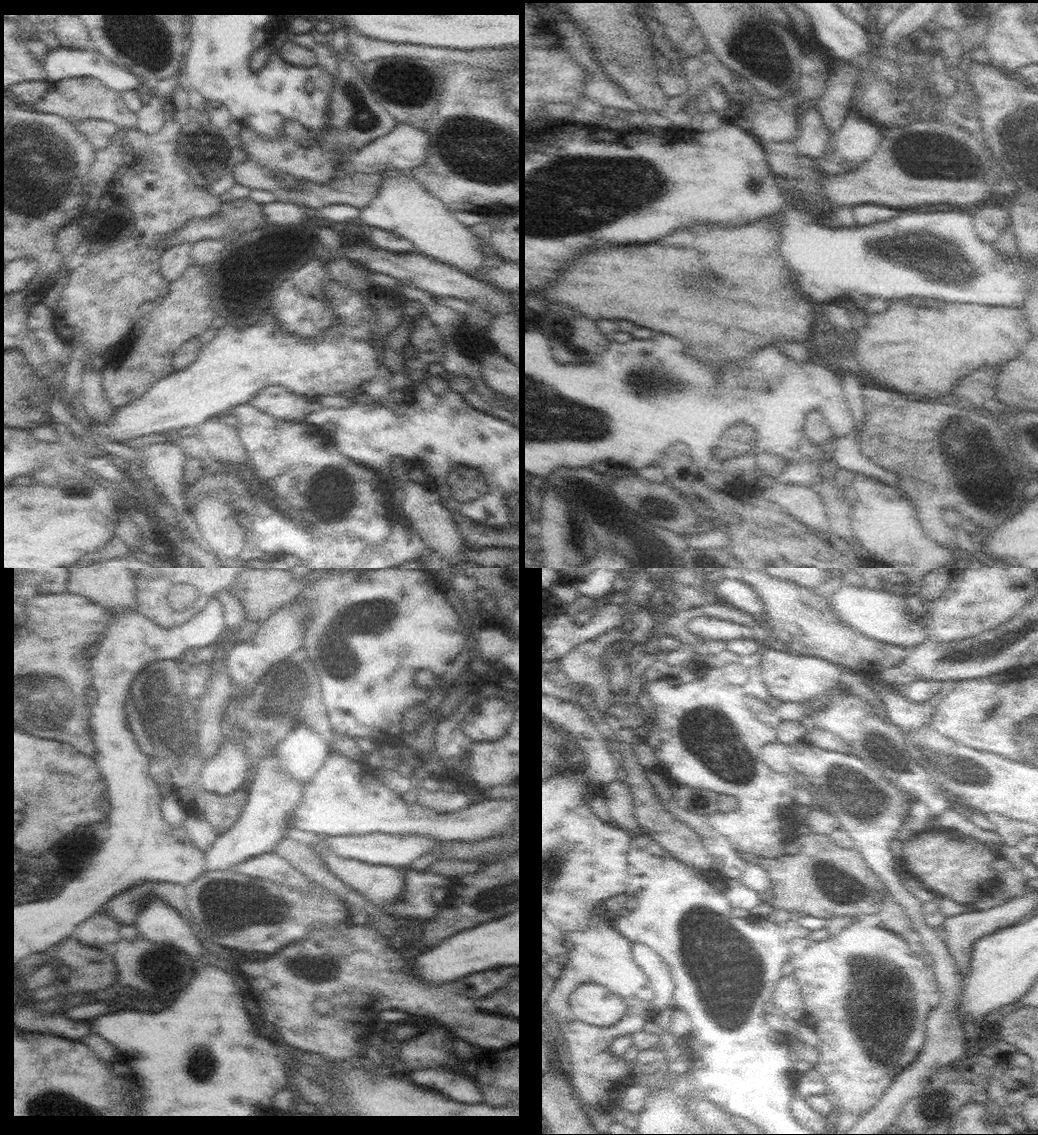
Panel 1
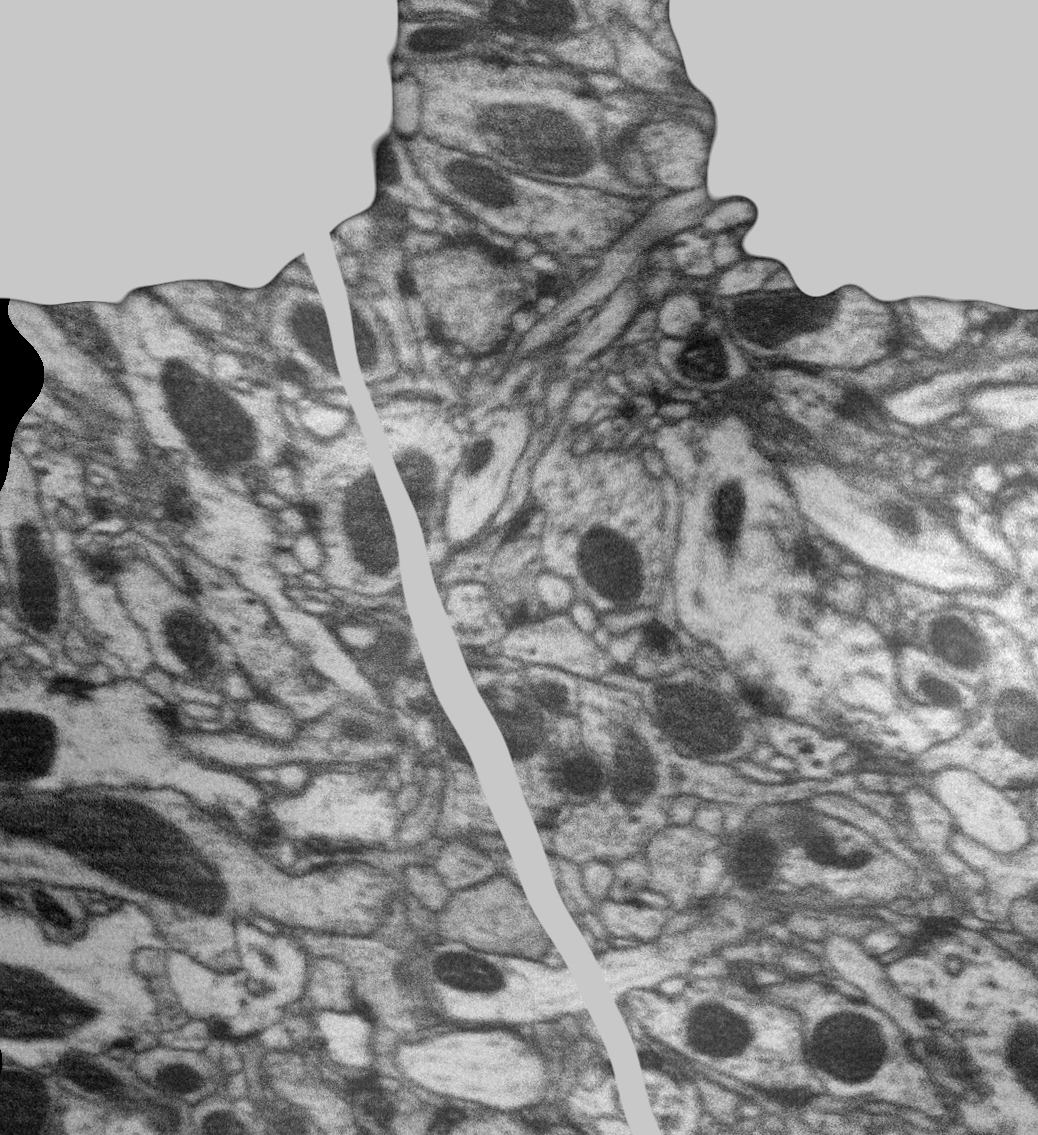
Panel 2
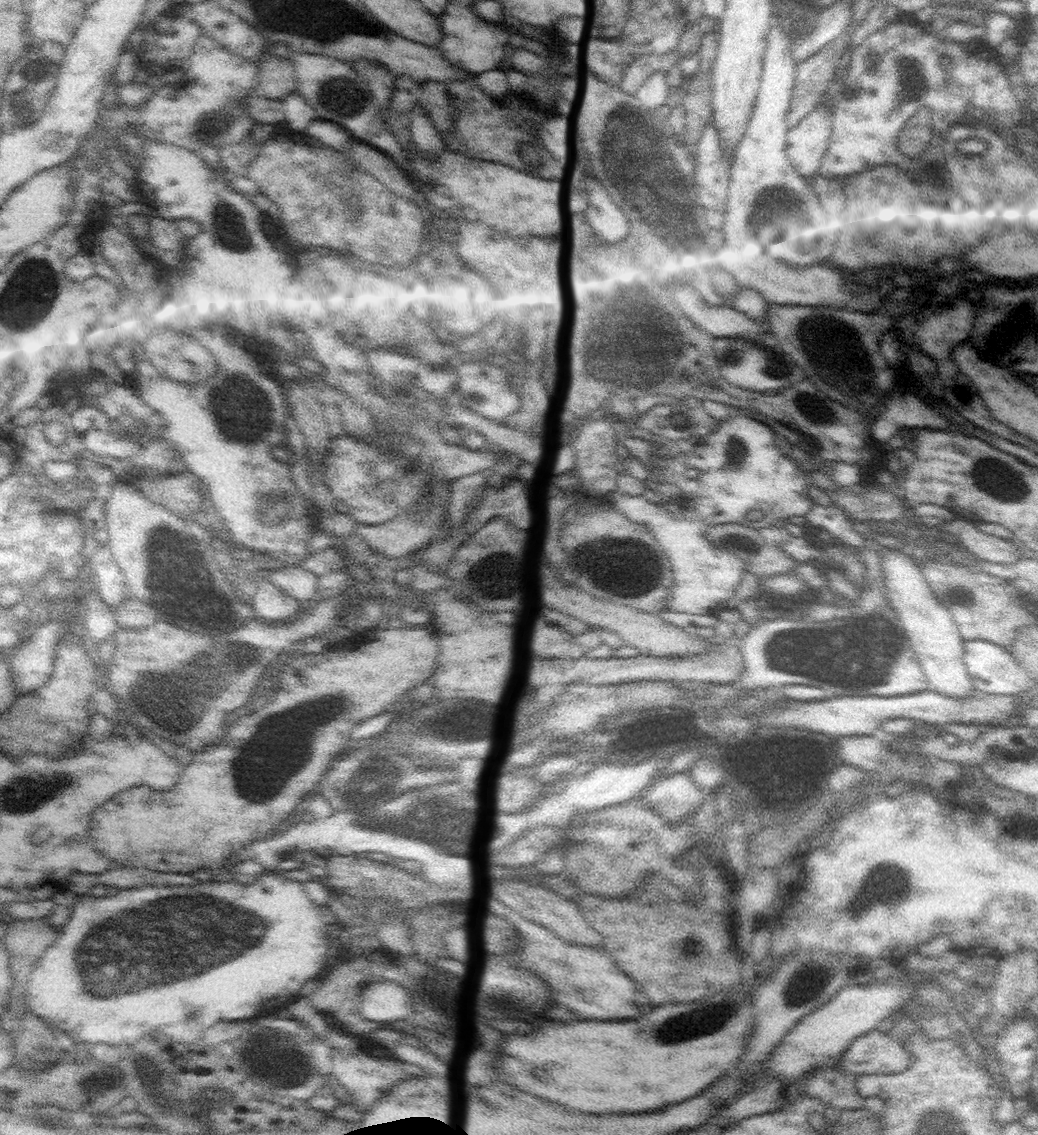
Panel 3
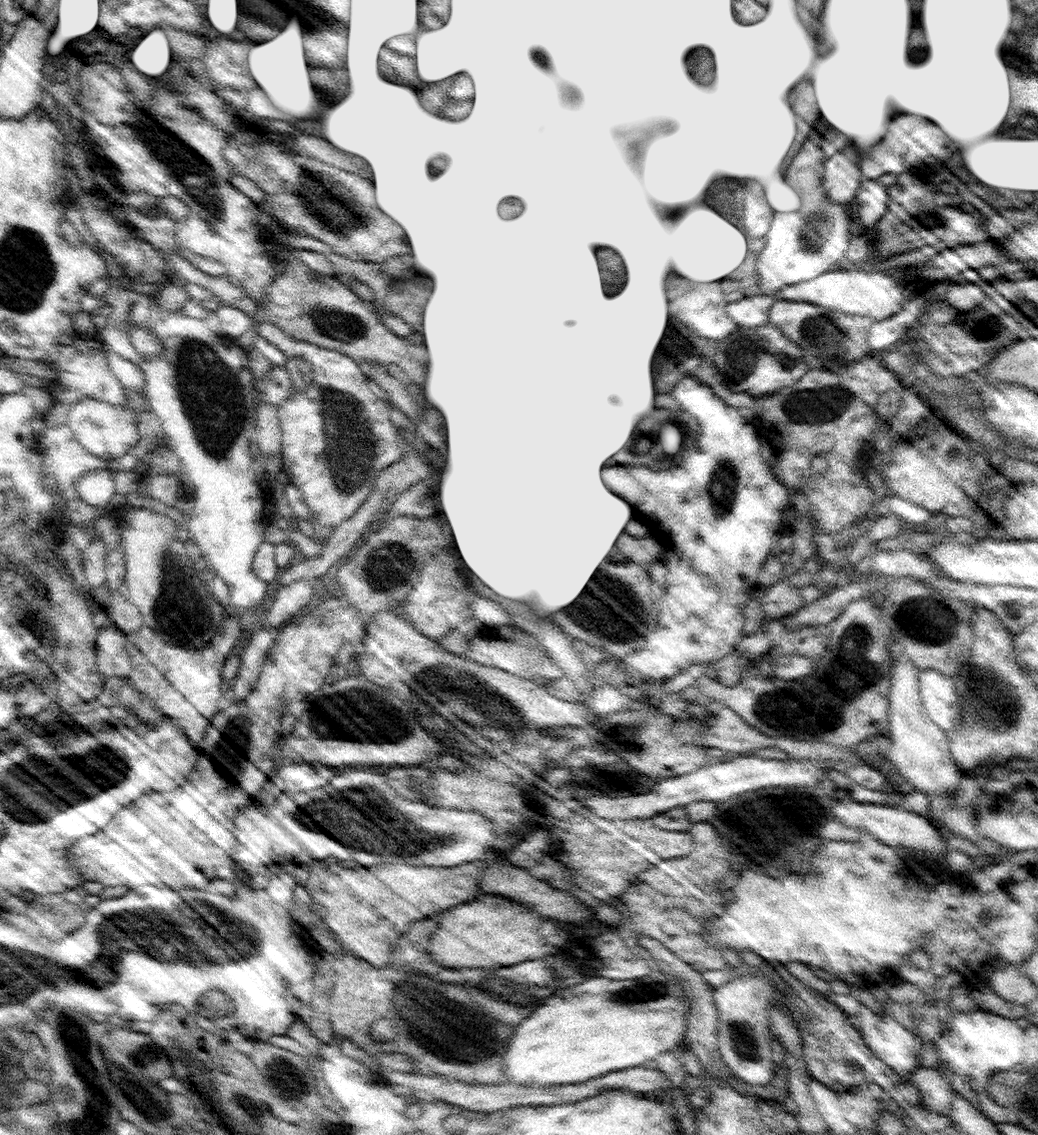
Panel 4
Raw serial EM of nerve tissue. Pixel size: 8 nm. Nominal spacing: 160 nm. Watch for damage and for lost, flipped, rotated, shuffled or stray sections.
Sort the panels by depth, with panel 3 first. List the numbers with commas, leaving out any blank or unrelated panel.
3, 4, 1, 2

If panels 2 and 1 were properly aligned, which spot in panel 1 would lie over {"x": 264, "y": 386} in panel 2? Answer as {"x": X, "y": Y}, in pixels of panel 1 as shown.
{"x": 765, "y": 916}

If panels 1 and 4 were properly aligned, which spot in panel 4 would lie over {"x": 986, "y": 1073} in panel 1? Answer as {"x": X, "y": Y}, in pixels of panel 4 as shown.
{"x": 442, "y": 533}

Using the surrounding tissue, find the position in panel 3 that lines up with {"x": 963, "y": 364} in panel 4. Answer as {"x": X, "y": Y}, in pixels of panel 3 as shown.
{"x": 983, "y": 389}

